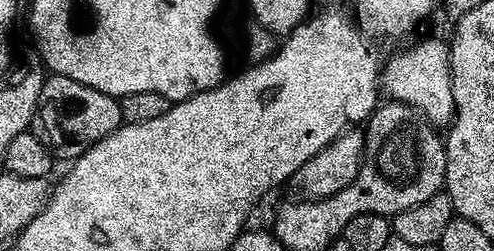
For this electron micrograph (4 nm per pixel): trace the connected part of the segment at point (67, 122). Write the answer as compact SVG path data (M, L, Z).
M49 73L38 96L30 133L38 136L38 140L42 140L42 144L46 144L48 151L57 159L75 160L121 125L120 103L117 99L111 98L106 92L98 92L98 88L78 84L78 80Z

